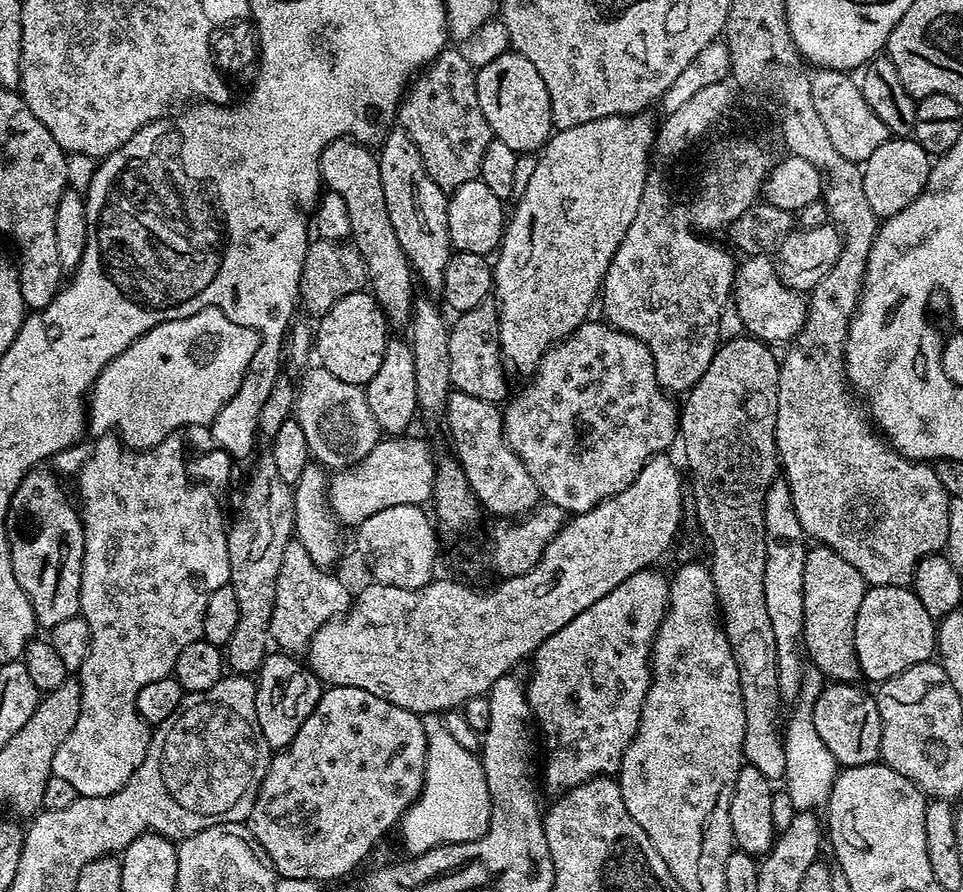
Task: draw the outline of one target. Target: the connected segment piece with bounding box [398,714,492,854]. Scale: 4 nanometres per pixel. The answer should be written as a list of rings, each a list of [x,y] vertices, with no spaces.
[[[428,714],[423,717],[424,729],[428,738],[428,757],[426,758],[426,770],[424,771],[424,788],[420,791],[420,797],[413,800],[407,812],[400,818],[398,832],[404,835],[405,853],[419,854],[428,852],[440,844],[458,844],[480,840],[488,832],[488,823],[492,817],[492,799],[486,786],[484,766],[479,755],[471,752],[468,744],[458,742],[450,730],[446,730],[443,719],[436,714]]]

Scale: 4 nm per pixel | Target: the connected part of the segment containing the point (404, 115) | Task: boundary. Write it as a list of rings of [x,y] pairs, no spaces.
[[[456,46],[445,47],[415,77],[398,113],[402,130],[410,134],[414,146],[418,146],[418,154],[422,154],[426,174],[434,178],[445,194],[479,177],[486,146],[490,146],[494,139],[486,114],[482,114],[482,106],[478,106],[477,69],[474,64],[472,68],[471,62],[452,47]]]

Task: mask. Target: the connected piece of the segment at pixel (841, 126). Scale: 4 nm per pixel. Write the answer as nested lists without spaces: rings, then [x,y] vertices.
[[[820,70],[815,74],[817,76],[811,77],[810,80],[814,110],[818,110],[818,118],[822,118],[822,126],[826,126],[826,130],[830,133],[830,142],[834,142],[834,150],[838,150],[842,158],[850,158],[854,163],[863,165],[864,161],[870,158],[870,154],[874,154],[877,146],[890,138],[888,127],[884,125],[884,116],[879,111],[876,113],[868,105],[863,90],[851,80],[853,78],[851,75],[831,70]]]

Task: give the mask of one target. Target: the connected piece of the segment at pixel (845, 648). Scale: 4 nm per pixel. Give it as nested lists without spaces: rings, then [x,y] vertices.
[[[823,546],[809,547],[806,570],[802,574],[802,648],[811,667],[837,684],[855,684],[862,676],[858,654],[854,650],[854,622],[858,618],[858,606],[862,606],[865,591],[862,574],[858,574],[858,570],[854,570],[854,566],[850,566],[842,554]]]

